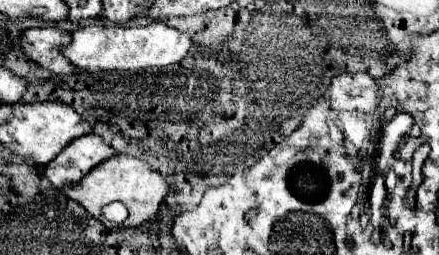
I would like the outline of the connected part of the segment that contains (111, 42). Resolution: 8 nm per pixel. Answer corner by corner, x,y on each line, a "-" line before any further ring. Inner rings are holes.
152,21
146,27
80,27
70,33
72,41
62,47
62,55
78,67
82,73
100,73
100,71
134,71
144,67
166,67
178,63
186,57
192,39
162,21

